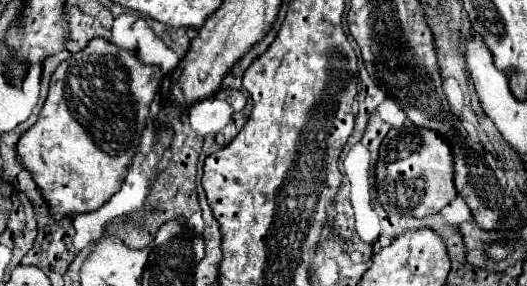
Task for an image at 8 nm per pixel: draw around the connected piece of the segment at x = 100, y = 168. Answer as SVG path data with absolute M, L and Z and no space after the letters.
M93 39L83 51L71 55L55 69L49 97L39 113L37 123L27 133L23 133L17 143L19 163L31 173L55 221L95 211L119 191L141 141L141 133L147 127L149 105L159 91L161 79L163 73L159 67L139 63L135 53L105 39Z

